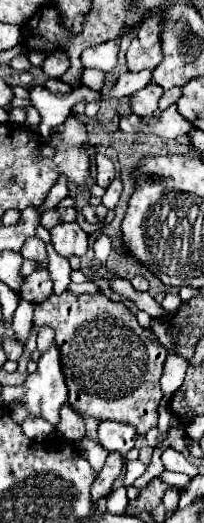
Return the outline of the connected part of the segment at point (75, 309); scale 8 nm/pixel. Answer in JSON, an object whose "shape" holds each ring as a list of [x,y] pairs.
{"shape":[[[65,291],[61,295],[49,295],[45,301],[35,303],[35,331],[41,327],[53,327],[55,345],[61,355],[61,367],[65,383],[69,389],[69,405],[97,421],[123,421],[137,429],[139,435],[145,435],[151,427],[157,425],[159,403],[163,399],[159,389],[159,377],[167,357],[167,349],[159,343],[157,335],[151,329],[139,325],[137,317],[123,301],[111,301],[103,293],[95,295],[75,295]]]}

